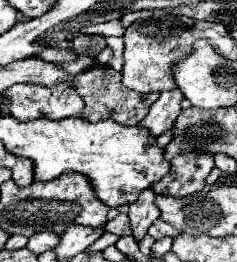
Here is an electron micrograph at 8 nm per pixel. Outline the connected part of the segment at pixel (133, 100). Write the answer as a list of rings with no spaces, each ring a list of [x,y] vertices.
[[[95,65],[87,71],[81,71],[75,83],[77,83],[75,85],[77,93],[85,99],[85,111],[83,111],[85,119],[111,119],[117,121],[119,125],[137,125],[147,115],[153,99],[157,97],[157,93],[137,95],[137,91],[129,91],[121,83],[121,73],[107,65]]]

